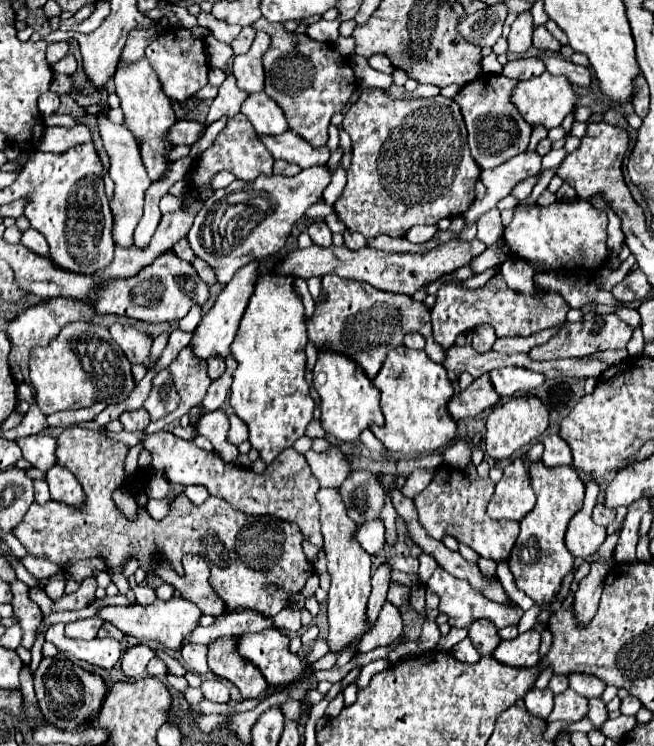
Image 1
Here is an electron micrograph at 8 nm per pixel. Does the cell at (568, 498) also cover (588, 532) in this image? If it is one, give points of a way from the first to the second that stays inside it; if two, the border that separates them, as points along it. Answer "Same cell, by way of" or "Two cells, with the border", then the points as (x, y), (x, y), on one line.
Two cells, with the border (575, 558), (574, 554), (570, 553), (570, 550), (566, 547), (565, 534), (570, 519), (583, 507), (586, 479)

